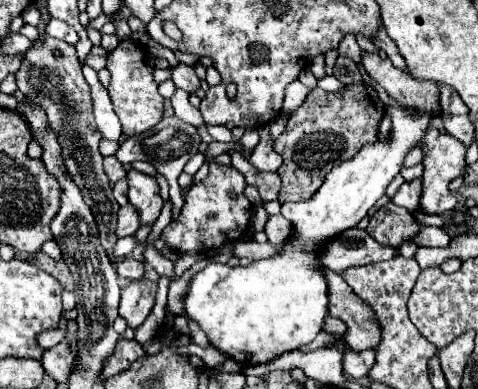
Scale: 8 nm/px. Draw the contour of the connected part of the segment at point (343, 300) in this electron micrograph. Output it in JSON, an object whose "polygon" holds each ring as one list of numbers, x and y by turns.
{"polygon":[[324,268,324,278,328,280,328,314,346,322,348,330,344,338,348,346,352,350,376,348,380,342,380,326,372,318,372,308,352,292,340,274]]}

